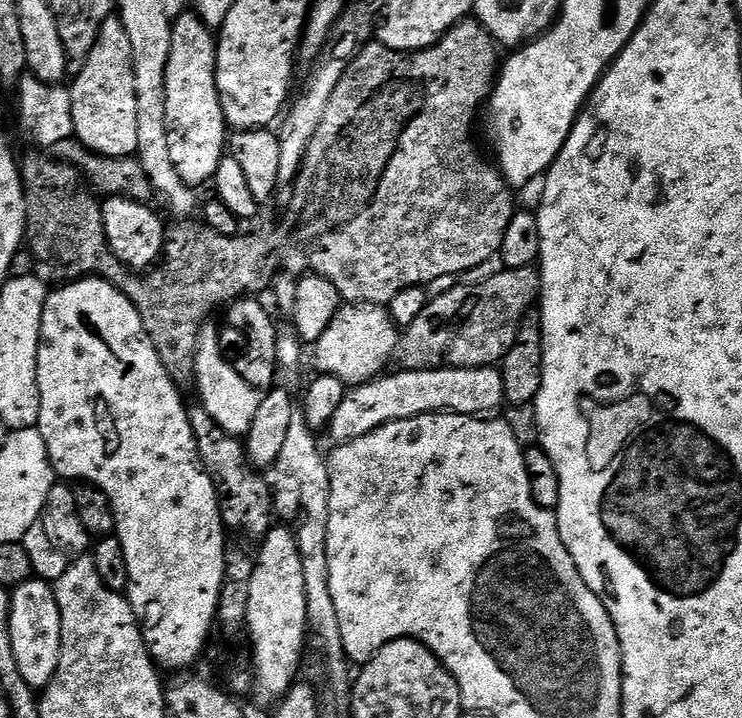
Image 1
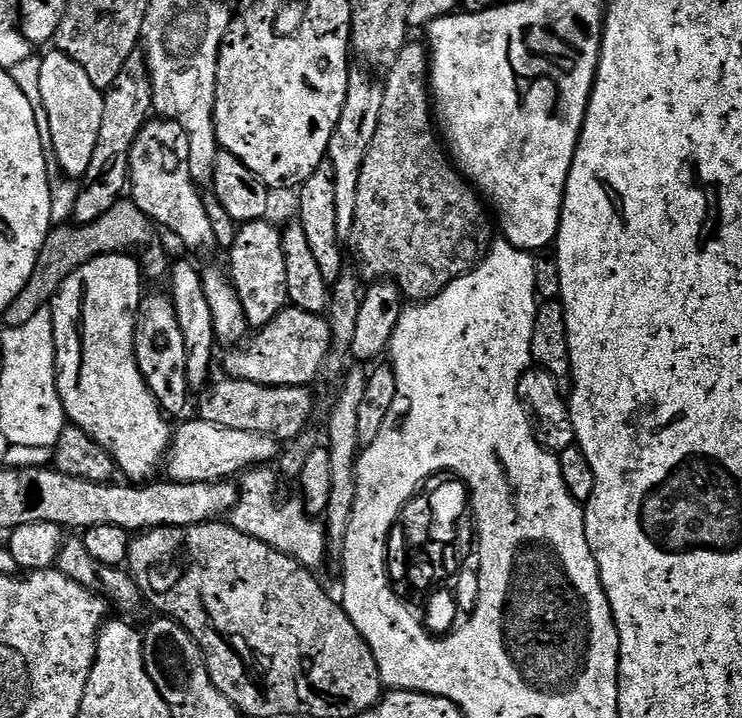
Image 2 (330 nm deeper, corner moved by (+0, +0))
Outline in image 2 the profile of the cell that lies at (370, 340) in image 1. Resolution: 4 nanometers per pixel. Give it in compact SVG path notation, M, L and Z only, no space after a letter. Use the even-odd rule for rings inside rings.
M288 306L284 311L278 313L272 321L263 325L247 341L248 348L241 347L239 350L232 350L224 360L224 368L229 377L233 380L249 380L250 382L260 383L262 386L270 388L298 388L311 385L311 380L316 375L321 375L324 361L331 350L331 327L327 319L321 314L307 312L298 307Z

